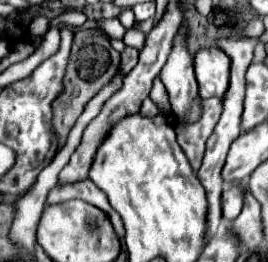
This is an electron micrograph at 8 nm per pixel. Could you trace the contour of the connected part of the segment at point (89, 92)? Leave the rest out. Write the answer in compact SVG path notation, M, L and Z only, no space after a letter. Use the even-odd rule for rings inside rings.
M83 28L75 32L71 56L67 62L65 78L63 78L63 92L53 102L53 130L57 134L57 148L61 150L67 142L67 134L71 132L75 120L81 116L85 104L113 80L119 70L119 52L113 50L111 38L101 28Z

